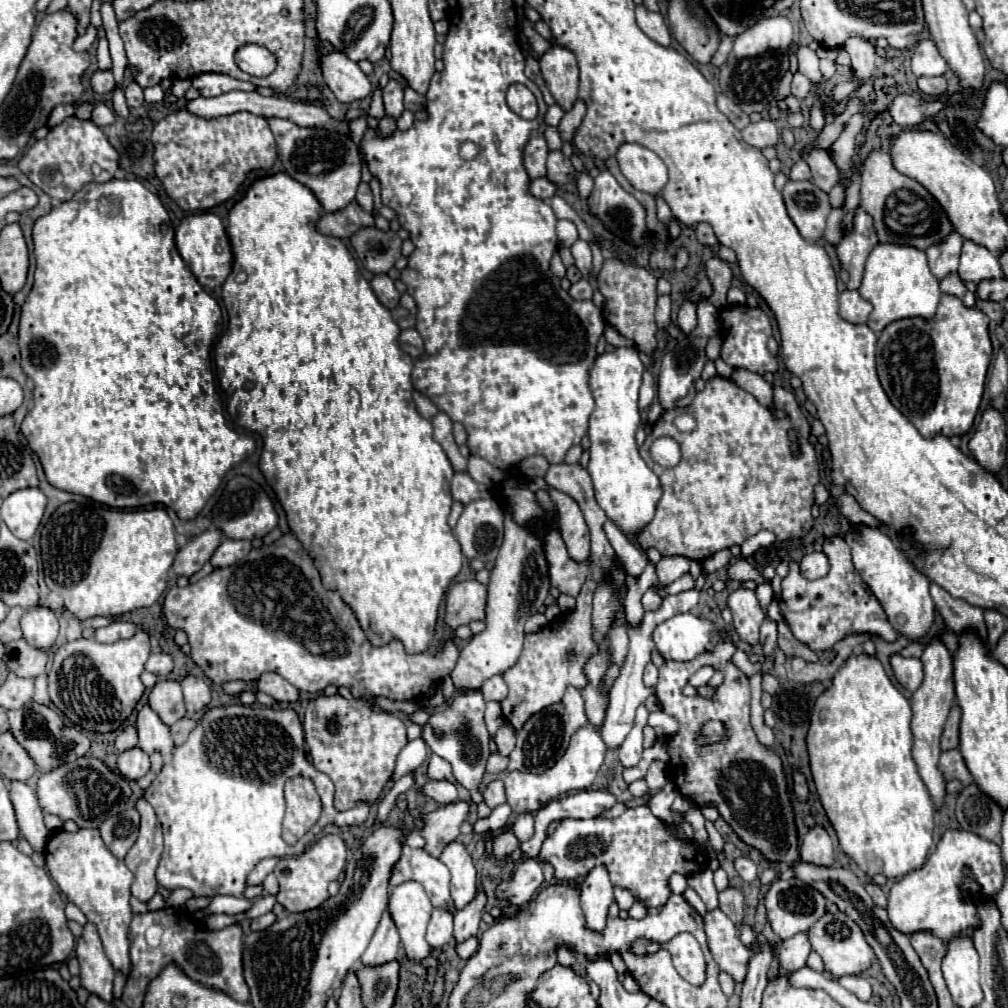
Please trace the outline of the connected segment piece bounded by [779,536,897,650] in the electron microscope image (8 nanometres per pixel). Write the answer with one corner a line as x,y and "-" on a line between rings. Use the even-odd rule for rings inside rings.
829,538
823,544
823,552
829,558
831,572
819,580
803,580
801,570
797,562
789,562
789,574
781,582
781,612
783,618
789,622
793,636
801,638
811,650
827,650
837,640
851,632
871,632
887,642
893,642
897,638
897,632
891,628
887,614
883,608
879,608
879,600
873,596
869,586
861,580
859,572
855,572
855,566
851,562
851,548
841,538

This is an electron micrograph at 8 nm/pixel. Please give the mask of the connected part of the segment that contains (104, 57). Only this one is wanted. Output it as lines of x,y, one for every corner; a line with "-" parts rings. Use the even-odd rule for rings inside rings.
100,38
98,39
98,43
96,52
98,68
100,70
110,70
112,68
112,61
108,41
106,38

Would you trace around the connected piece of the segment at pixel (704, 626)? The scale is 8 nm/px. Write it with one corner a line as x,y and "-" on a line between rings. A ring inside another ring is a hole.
685,612
661,622
653,632
653,642
665,660
687,662
709,648
713,628
713,622

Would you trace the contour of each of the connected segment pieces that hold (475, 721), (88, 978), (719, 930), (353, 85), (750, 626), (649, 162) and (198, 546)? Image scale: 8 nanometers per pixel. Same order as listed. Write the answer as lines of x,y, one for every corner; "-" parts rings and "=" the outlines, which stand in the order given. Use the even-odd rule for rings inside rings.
461,690
451,706
447,710
435,712
429,716
429,720
423,724
423,740
431,748
433,754
439,754
453,766
453,776
459,784
463,784
469,794
471,802
479,804
483,800
483,794
479,790
479,784
485,774
485,762
491,754
489,750
489,732
483,722
483,712
485,712
485,700
481,692
471,692
471,690
=
85,924
85,932
83,936
77,940
77,960
81,966
79,978
81,978
81,986
89,992
99,996
103,1002
111,1002
111,990
113,990
113,966
109,962
109,958
105,956
101,938
97,934
97,928
93,924
=
719,908
707,912
703,920
709,950
715,962
737,984
741,984
747,974
747,962
751,960
751,952
741,946
741,942
737,942
737,926
=
321,44
319,50
323,54
321,58
323,78
339,102
351,104
371,94
373,86
355,62
349,62
345,54
333,52
327,44
=
735,590
727,598
727,606
733,612
733,626
739,638
751,646
759,642
759,628
763,622
763,612
759,608
753,590
=
623,144
615,158
623,176
639,192
657,196
669,180
667,166
661,162
661,158
639,144
=
213,528
213,530
205,530
203,534
195,536
193,540
189,540
177,552
177,558
173,562
173,572
177,576
193,576
195,572
199,572
203,568
203,564
209,562
209,558
219,548
221,538
223,538
221,530

